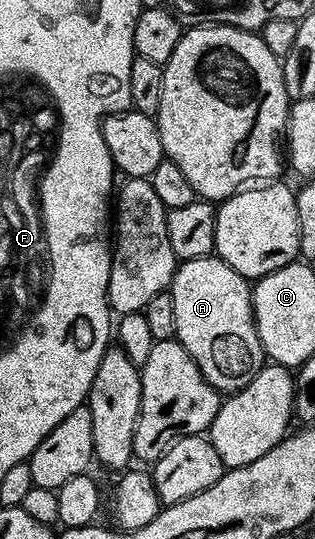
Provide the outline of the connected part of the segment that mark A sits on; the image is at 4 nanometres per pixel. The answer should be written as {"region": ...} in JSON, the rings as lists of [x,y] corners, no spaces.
{"region":[[[216,255],[178,264],[171,292],[175,299],[175,337],[195,359],[211,388],[228,395],[247,387],[266,364],[253,318],[253,295],[246,278]]]}

